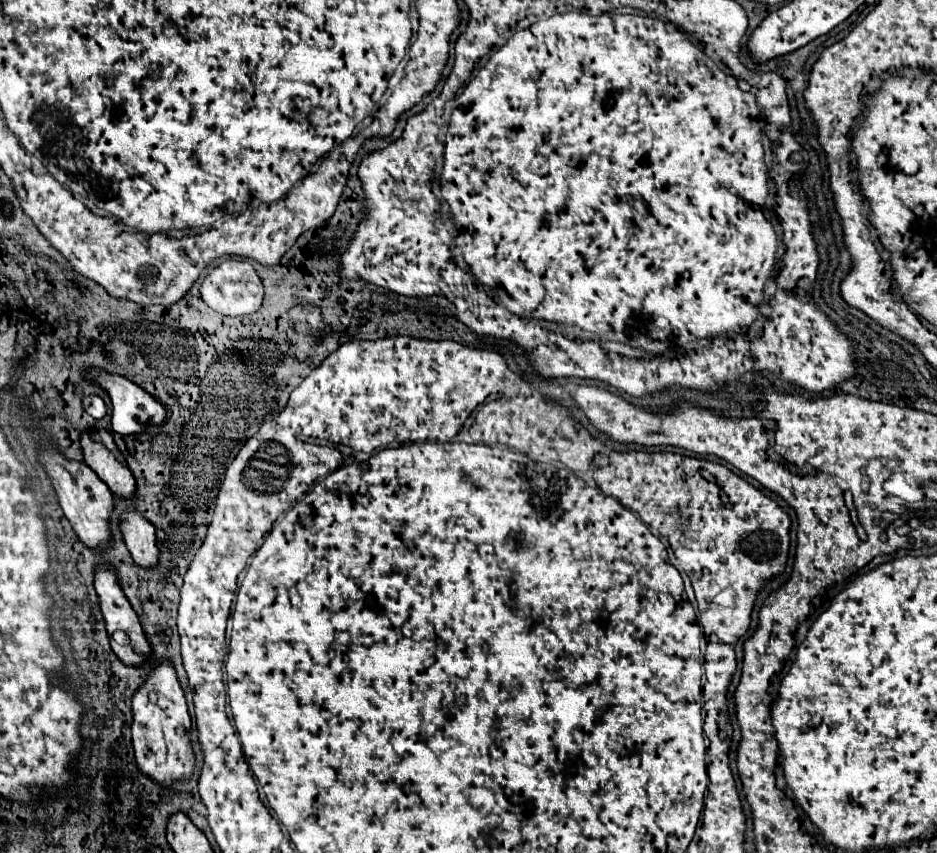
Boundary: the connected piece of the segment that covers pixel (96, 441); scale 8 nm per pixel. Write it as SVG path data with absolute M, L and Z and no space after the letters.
M92 429L82 435L84 463L110 487L120 499L136 497L136 481L126 467L122 453L114 447L114 439L106 429Z

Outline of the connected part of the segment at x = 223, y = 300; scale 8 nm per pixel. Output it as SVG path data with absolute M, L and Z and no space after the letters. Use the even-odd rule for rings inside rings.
M226 259L222 261L204 281L200 287L200 295L206 301L208 307L222 315L252 315L262 307L262 297L264 297L264 285L262 279L258 277L256 269L244 261L244 259Z

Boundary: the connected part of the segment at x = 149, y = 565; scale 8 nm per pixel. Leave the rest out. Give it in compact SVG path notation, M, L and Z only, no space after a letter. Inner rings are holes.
M124 513L120 521L120 529L134 563L138 563L138 567L142 569L156 569L160 559L156 545L156 527L140 513Z

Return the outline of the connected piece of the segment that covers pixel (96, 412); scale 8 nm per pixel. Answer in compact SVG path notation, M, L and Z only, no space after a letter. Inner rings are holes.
M88 395L82 399L82 405L84 405L84 411L88 415L92 415L94 419L102 419L106 415L106 405L104 405L104 399L98 397L98 395Z

